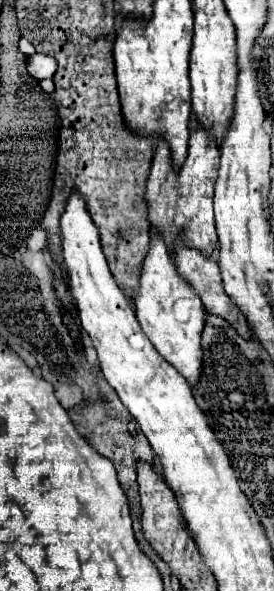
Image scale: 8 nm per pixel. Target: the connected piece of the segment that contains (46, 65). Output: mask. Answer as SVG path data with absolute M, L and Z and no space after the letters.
M32 54L28 58L28 74L32 74L32 78L36 80L46 80L52 78L56 72L56 60L44 54Z

